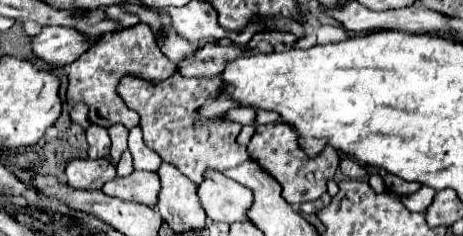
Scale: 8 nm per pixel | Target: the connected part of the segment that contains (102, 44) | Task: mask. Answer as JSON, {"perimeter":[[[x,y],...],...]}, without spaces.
{"perimeter":[[[139,23],[135,27],[123,29],[119,33],[107,33],[101,37],[101,41],[95,45],[93,51],[85,53],[85,57],[79,57],[75,63],[71,63],[69,69],[69,89],[67,99],[71,105],[85,103],[89,107],[87,119],[89,123],[111,127],[111,125],[125,125],[127,129],[133,129],[139,125],[139,115],[131,111],[115,93],[115,87],[119,79],[129,73],[135,77],[145,77],[147,81],[161,81],[171,77],[177,71],[177,65],[171,63],[161,49],[155,43],[155,35],[149,25]]]}

